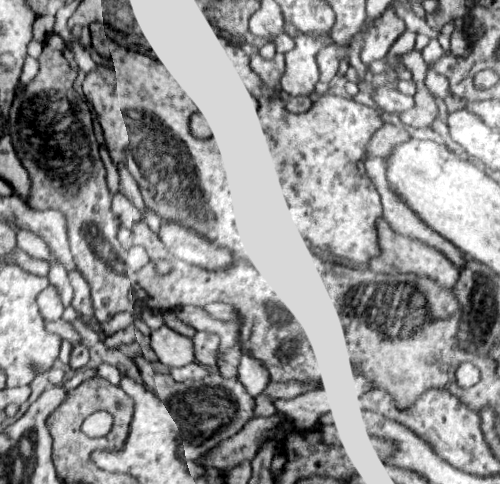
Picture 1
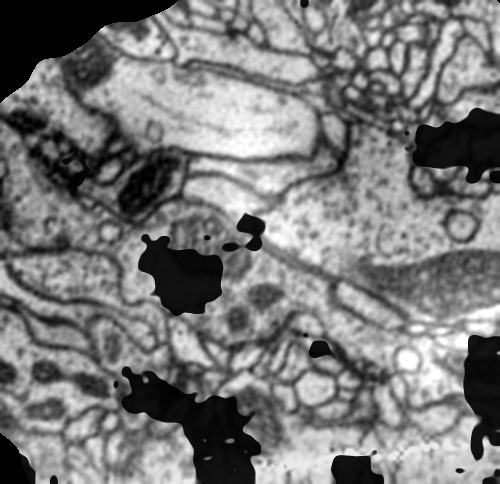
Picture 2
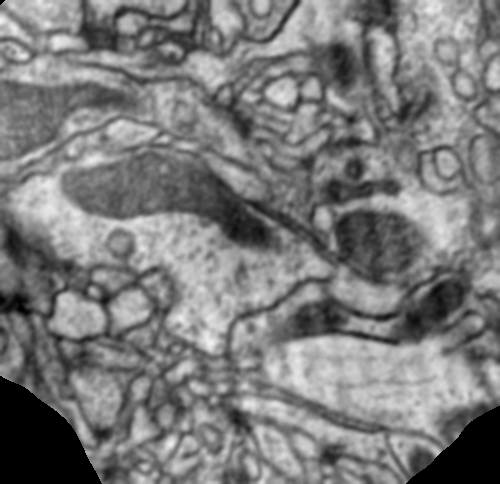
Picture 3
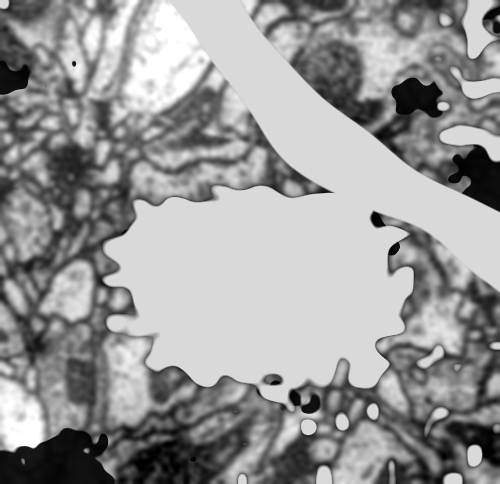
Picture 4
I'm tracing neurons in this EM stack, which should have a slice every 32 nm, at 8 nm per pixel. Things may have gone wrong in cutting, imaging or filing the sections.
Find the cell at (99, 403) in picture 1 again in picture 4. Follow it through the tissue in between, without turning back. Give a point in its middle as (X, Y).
(452, 382)

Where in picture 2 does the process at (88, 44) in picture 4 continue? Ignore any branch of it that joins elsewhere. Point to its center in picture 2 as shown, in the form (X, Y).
(256, 34)

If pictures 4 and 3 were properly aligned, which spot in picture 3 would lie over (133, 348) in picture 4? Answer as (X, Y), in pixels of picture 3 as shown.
(81, 232)

